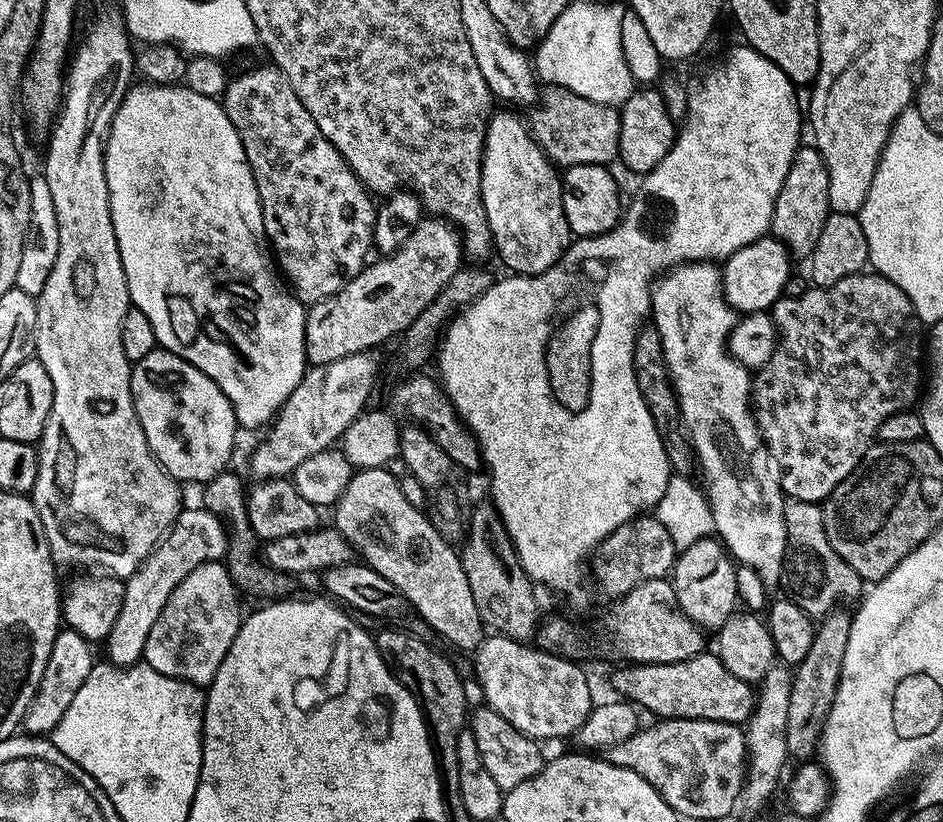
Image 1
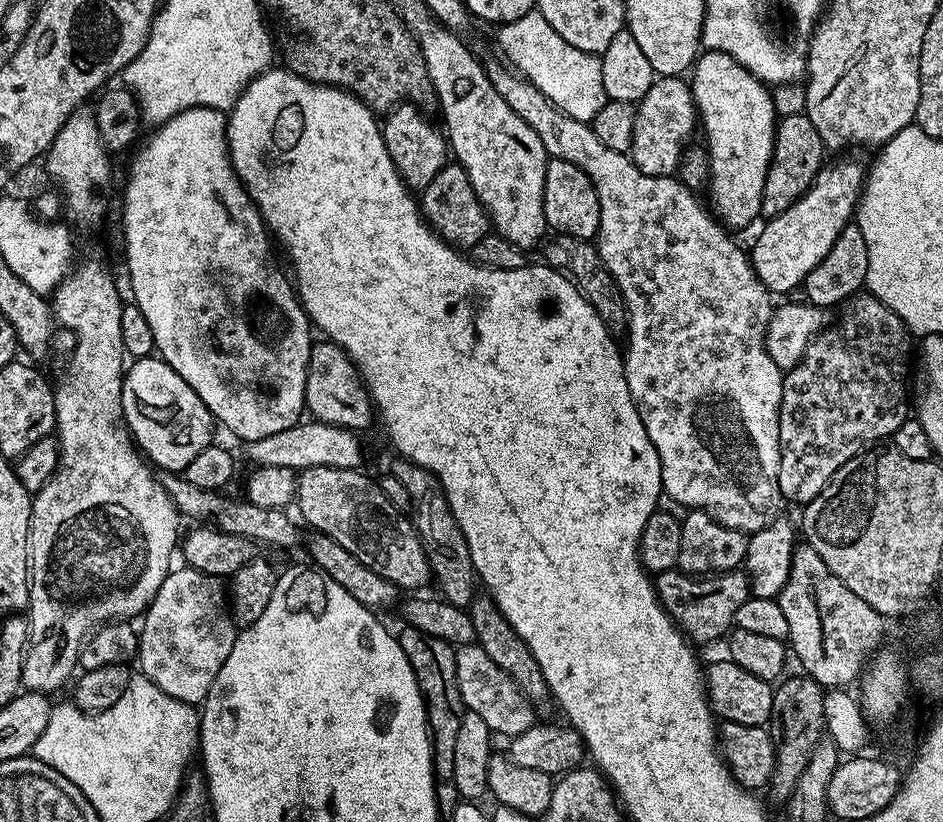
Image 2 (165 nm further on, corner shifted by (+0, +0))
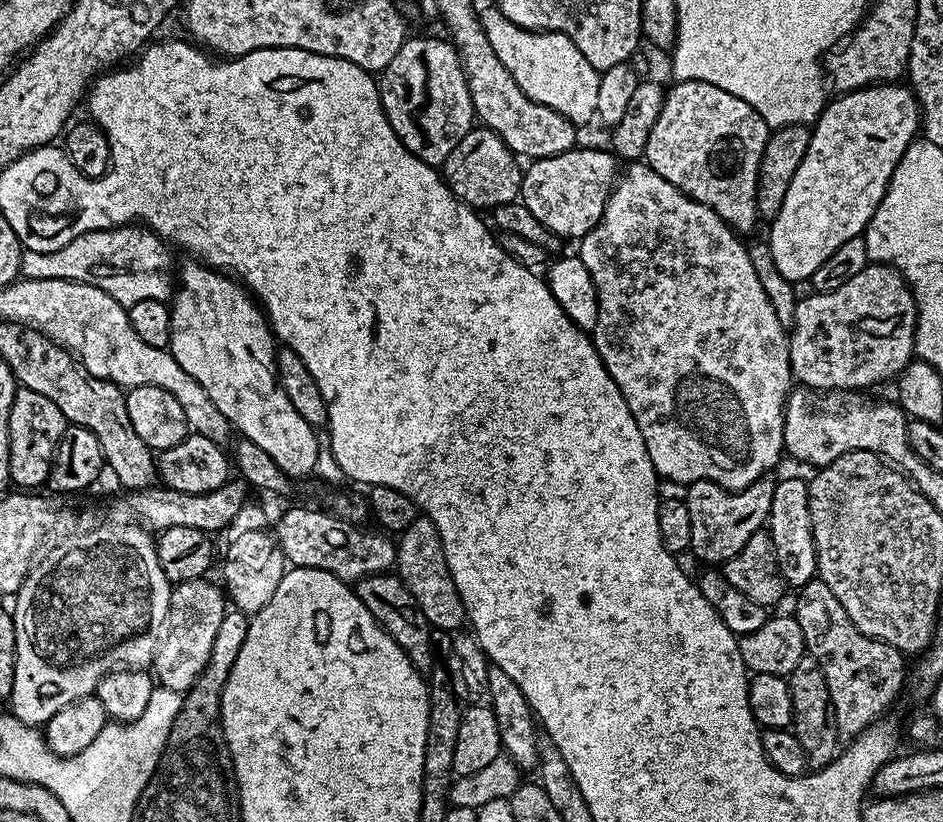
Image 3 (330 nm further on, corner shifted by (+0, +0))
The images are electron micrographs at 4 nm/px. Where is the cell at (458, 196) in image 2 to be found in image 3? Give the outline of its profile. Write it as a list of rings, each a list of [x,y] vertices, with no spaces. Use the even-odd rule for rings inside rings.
[[[473,126],[466,138],[450,150],[442,165],[442,175],[448,189],[464,204],[477,210],[491,210],[503,204],[517,203],[522,164],[516,153],[508,149],[506,142],[494,134],[494,130]]]

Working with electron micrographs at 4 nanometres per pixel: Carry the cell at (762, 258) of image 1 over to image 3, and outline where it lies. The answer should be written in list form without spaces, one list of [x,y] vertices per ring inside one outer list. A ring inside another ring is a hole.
[[[885,82],[882,84],[870,84],[866,88],[845,92],[835,98],[837,100],[829,99],[825,103],[824,111],[821,112],[816,123],[811,125],[812,137],[810,138],[810,146],[806,150],[806,158],[802,158],[802,166],[798,166],[797,172],[794,173],[794,178],[790,181],[790,190],[786,190],[786,202],[782,202],[782,210],[778,210],[778,214],[770,221],[769,228],[772,229],[769,230],[768,236],[766,235],[766,243],[770,246],[770,254],[774,254],[774,266],[778,266],[782,278],[793,282],[811,280],[814,270],[818,270],[818,266],[822,266],[822,262],[826,262],[826,258],[830,258],[830,254],[834,254],[834,250],[838,250],[838,246],[842,246],[842,242],[846,242],[850,238],[863,233],[874,214],[874,210],[878,210],[878,206],[886,194],[888,183],[902,158],[902,154],[906,154],[906,150],[911,146],[913,140],[917,139],[922,128],[920,103],[916,100],[915,92],[912,91],[907,83]]]

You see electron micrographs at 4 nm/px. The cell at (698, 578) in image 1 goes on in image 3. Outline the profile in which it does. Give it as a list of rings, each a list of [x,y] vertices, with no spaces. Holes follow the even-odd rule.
[[[772,478],[756,480],[737,492],[726,490],[709,480],[699,480],[687,485],[691,555],[705,560],[708,563],[705,565],[708,566],[722,566],[727,560],[734,558],[734,554],[738,554],[738,550],[742,550],[742,546],[750,542],[754,533],[767,525],[775,485],[776,480]]]

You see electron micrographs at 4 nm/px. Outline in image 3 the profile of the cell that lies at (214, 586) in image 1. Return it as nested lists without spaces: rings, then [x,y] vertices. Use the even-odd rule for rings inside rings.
[[[208,578],[184,581],[173,587],[165,631],[161,633],[160,641],[156,645],[152,663],[153,675],[161,687],[181,694],[192,688],[209,661],[215,635],[218,634],[227,611],[228,602],[223,589],[208,581]]]

